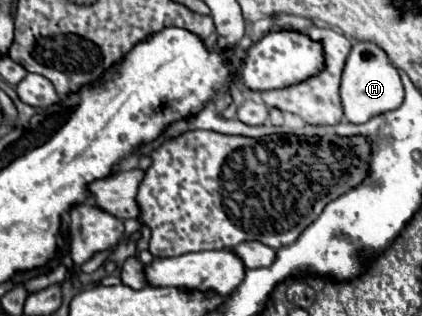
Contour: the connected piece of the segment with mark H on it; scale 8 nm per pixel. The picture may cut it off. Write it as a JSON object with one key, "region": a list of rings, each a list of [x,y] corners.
{"region":[[[359,41],[353,45],[341,79],[341,103],[345,111],[345,119],[349,123],[367,123],[373,115],[381,115],[385,111],[397,109],[403,103],[403,85],[397,73],[397,67],[389,61],[387,53],[381,51],[375,43]]]}

